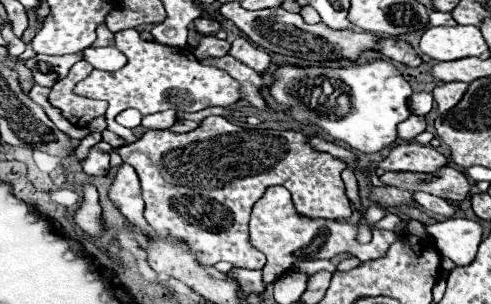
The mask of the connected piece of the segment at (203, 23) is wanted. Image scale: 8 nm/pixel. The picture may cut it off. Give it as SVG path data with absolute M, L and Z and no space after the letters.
M207 17L197 19L197 21L195 21L195 25L197 25L197 31L199 31L199 33L203 33L203 35L209 35L209 33L213 33L213 35L215 35L215 33L221 29L221 25L219 25L217 21L207 19Z

